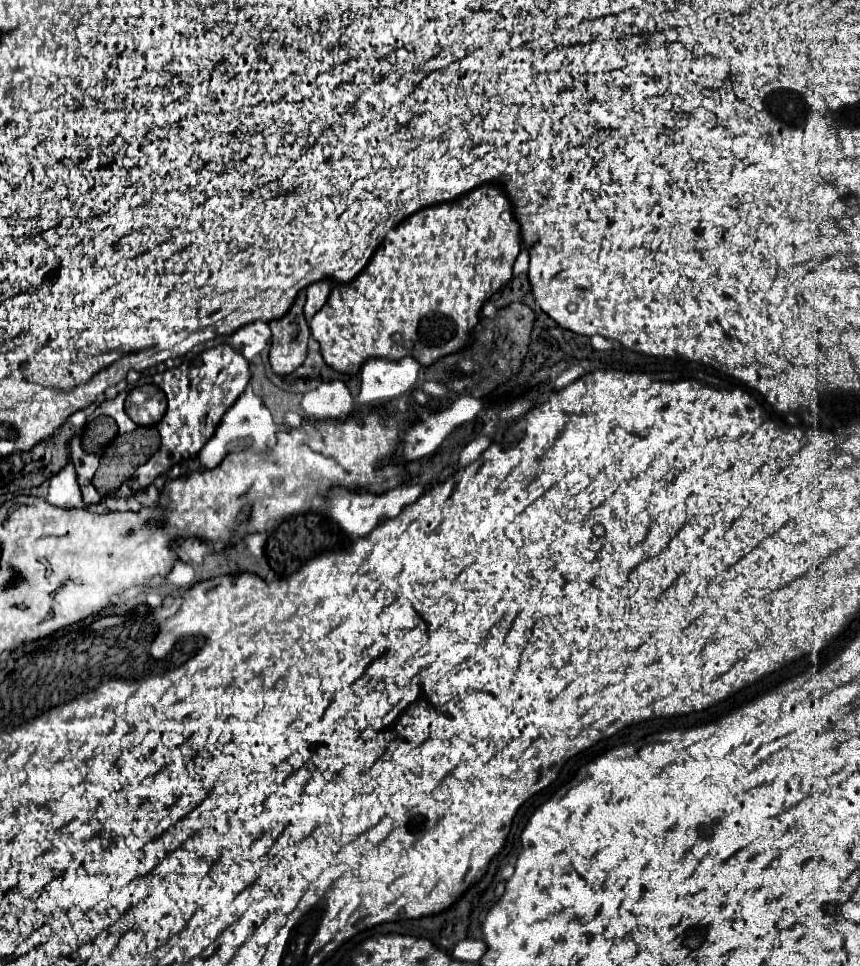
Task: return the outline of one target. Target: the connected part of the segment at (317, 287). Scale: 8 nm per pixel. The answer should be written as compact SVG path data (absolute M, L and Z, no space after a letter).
M319 280L307 288L307 302L305 302L305 316L311 318L321 306L327 302L331 292L331 282L329 280Z

